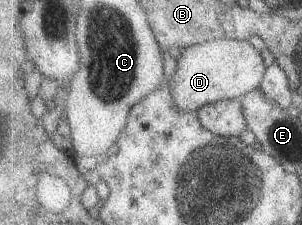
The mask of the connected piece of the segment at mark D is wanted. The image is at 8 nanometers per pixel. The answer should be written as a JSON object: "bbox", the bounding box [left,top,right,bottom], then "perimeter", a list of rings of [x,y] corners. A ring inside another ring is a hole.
{"bbox":[164,39,266,112],"perimeter":[[[215,39],[185,48],[175,74],[164,81],[173,90],[173,102],[179,112],[198,112],[207,104],[241,99],[248,92],[259,89],[266,71],[263,56],[249,41]]]}

